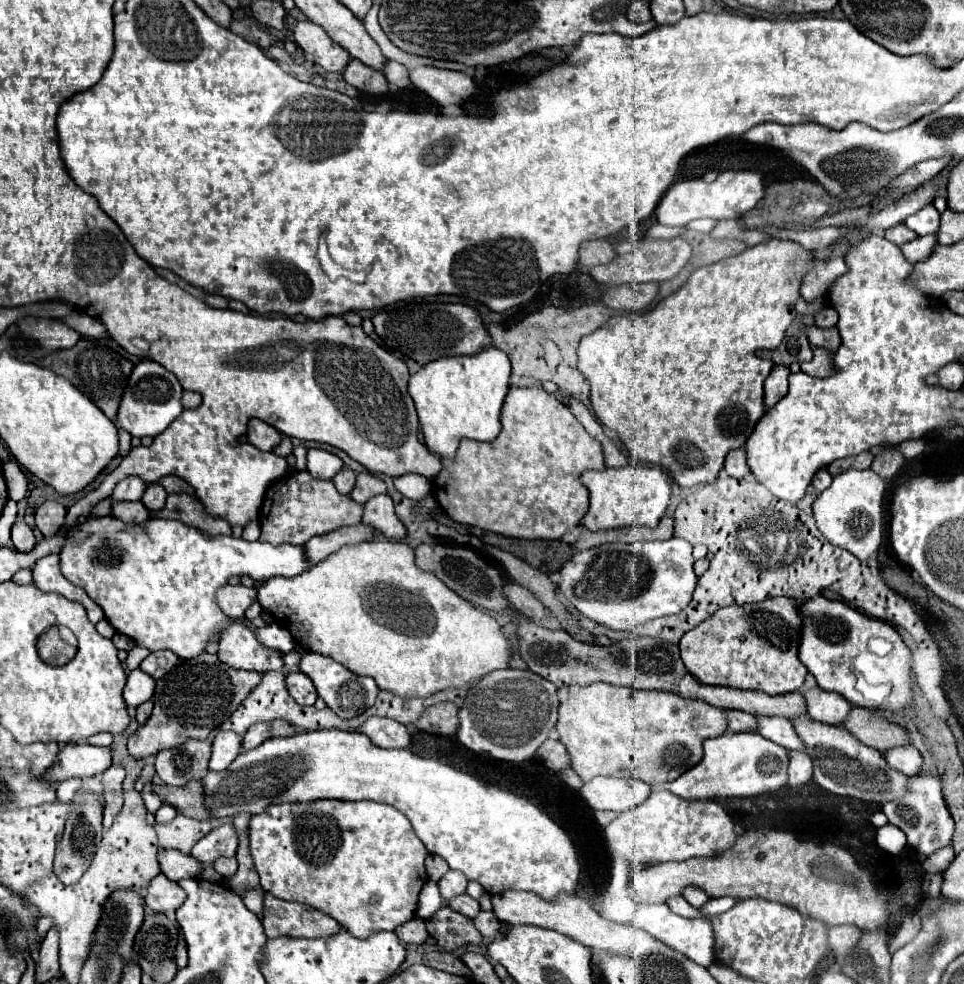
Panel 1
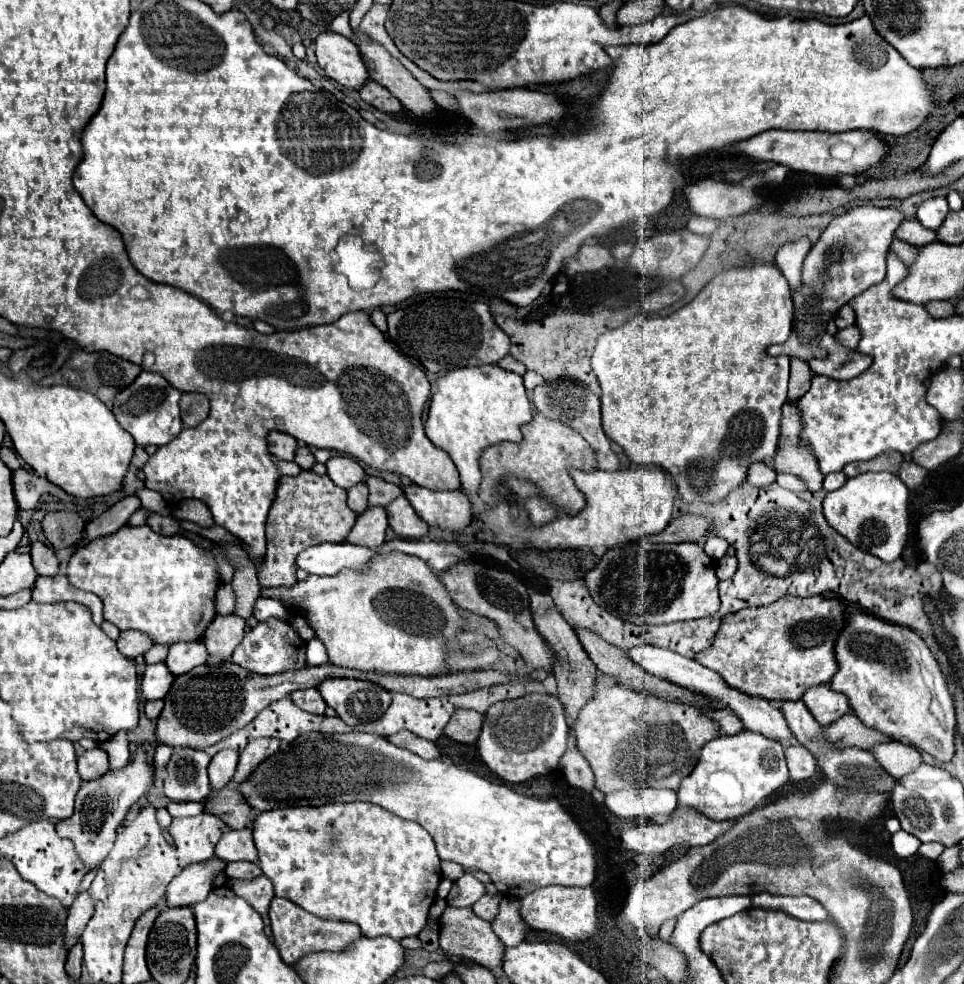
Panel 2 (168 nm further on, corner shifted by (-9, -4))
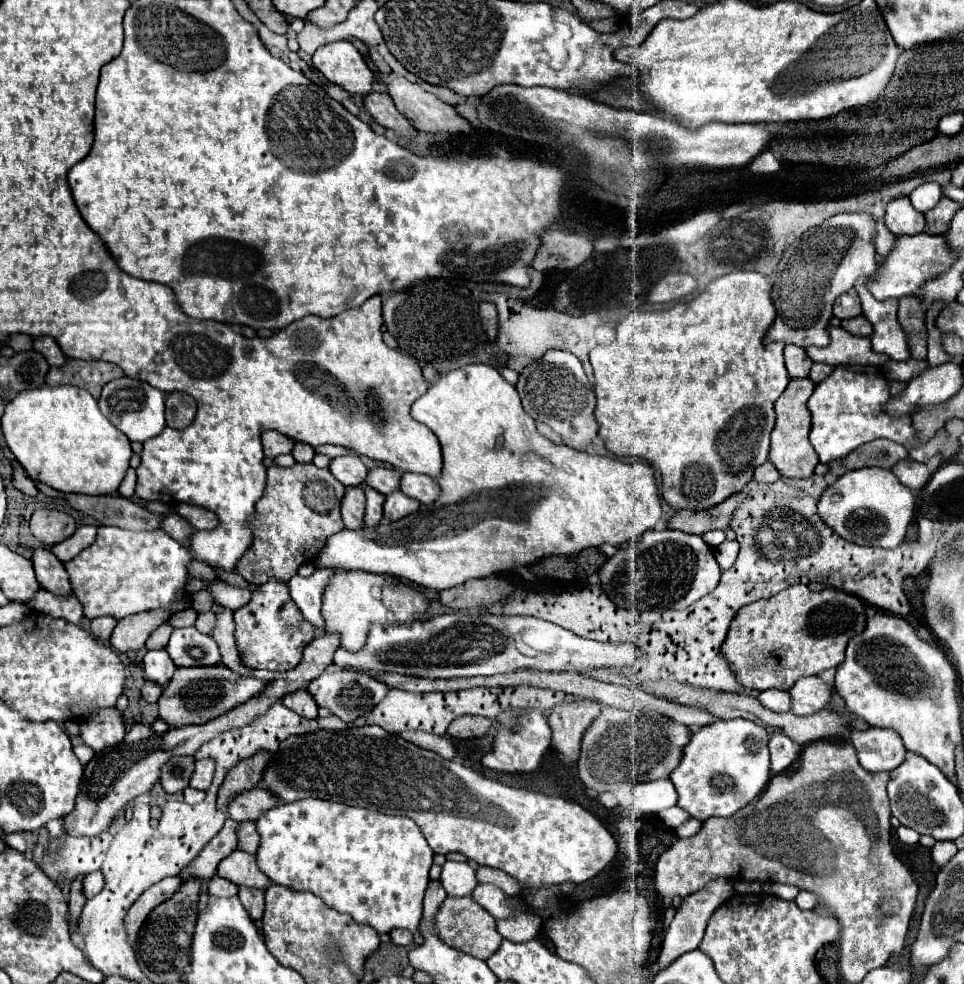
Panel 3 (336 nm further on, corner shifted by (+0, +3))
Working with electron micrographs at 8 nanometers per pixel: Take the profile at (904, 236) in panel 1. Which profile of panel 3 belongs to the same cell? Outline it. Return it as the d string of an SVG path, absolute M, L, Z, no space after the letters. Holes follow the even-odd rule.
M895 197L887 203L885 225L893 235L917 235L925 229L925 217L919 213L909 197Z

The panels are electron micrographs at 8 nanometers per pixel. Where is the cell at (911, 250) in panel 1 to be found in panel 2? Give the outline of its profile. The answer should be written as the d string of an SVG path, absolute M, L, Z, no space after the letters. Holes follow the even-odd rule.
M894 238L894 242L892 242L892 246L890 246L898 256L900 256L900 260L904 262L904 264L912 264L914 260L916 260L916 256L918 256L918 248L916 246L912 246L912 244L908 244L908 242L902 242L902 240L896 240Z

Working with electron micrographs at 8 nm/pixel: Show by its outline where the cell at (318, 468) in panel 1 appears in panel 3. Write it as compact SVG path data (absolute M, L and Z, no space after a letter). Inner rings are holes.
M345 455L345 457L335 457L329 465L331 473L345 485L345 487L357 487L363 485L367 479L367 465L359 459L359 455Z

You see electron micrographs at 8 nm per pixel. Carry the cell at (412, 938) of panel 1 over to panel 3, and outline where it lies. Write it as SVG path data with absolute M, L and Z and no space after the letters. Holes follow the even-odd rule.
M393 929L389 935L391 935L391 941L397 943L397 945L409 945L409 943L413 943L413 935L407 929Z

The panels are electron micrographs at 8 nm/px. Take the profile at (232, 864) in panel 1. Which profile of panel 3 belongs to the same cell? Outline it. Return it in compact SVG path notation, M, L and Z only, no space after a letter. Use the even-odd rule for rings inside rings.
M235 849L229 857L219 863L217 875L227 881L233 881L235 885L253 889L267 889L271 885L269 877L257 867L257 857L239 849Z

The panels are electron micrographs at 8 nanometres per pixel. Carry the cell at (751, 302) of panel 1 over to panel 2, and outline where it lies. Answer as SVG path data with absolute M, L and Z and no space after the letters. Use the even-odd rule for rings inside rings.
M754 262L754 264L742 266L742 268L730 268L726 272L716 274L698 292L698 296L692 302L688 302L686 306L682 306L680 310L676 310L670 316L664 316L664 318L660 318L660 316L634 316L624 326L604 332L598 338L596 348L592 352L592 370L600 382L600 388L602 388L602 396L600 396L600 400L602 400L602 426L606 428L606 436L610 440L614 440L618 446L622 446L622 450L628 454L628 458L632 462L656 464L656 466L662 466L664 470L668 470L670 476L674 478L676 486L678 486L682 500L686 500L686 502L722 500L724 496L728 496L728 492L732 492L734 488L738 488L744 482L748 464L770 460L776 454L776 446L778 446L778 438L780 438L780 410L782 410L782 404L786 402L786 390L788 390L788 362L790 362L790 358L768 356L766 348L772 344L782 344L784 340L788 340L788 336L792 332L792 318L794 318L794 304L792 304L788 280L784 278L784 274L778 270L776 264Z

